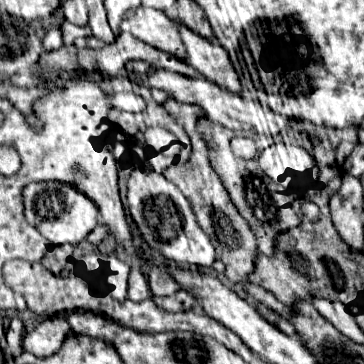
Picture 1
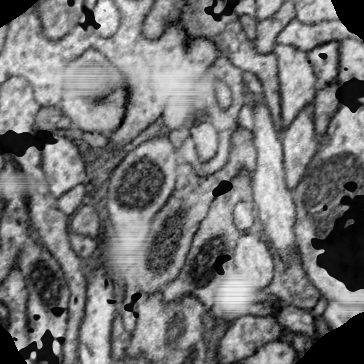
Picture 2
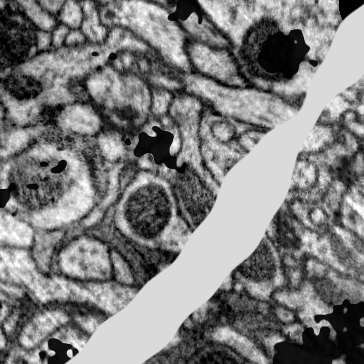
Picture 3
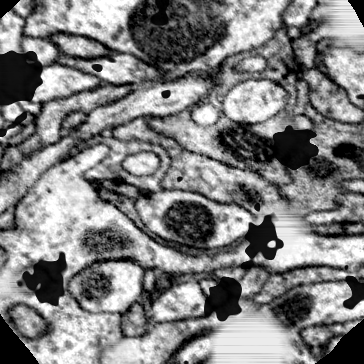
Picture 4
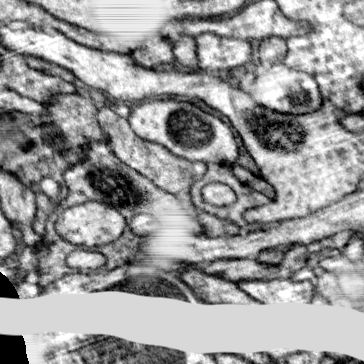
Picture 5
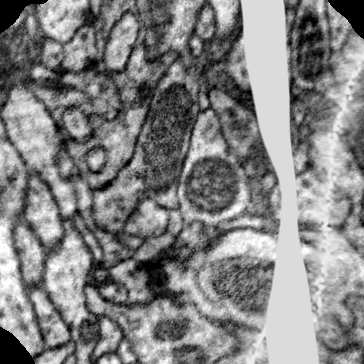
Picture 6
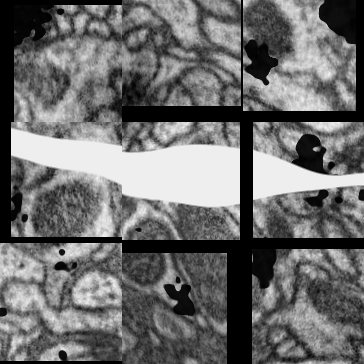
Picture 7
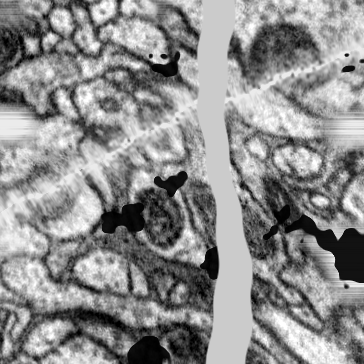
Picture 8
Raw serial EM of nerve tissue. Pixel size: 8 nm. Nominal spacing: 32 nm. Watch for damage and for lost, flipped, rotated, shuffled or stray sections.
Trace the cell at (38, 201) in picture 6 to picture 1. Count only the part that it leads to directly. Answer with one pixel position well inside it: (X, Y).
(213, 63)

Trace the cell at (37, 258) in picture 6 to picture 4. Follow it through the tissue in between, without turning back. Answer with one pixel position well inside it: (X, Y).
(82, 47)

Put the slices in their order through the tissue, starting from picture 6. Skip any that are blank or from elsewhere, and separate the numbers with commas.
6, 7, 3, 8, 2, 1, 4, 5

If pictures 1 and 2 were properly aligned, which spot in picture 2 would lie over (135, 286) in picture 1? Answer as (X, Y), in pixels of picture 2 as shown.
(69, 198)

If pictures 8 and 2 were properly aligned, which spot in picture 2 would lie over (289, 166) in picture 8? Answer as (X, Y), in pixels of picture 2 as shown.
(244, 257)

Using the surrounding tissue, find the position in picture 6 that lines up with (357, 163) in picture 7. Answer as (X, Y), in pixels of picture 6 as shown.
(56, 68)

